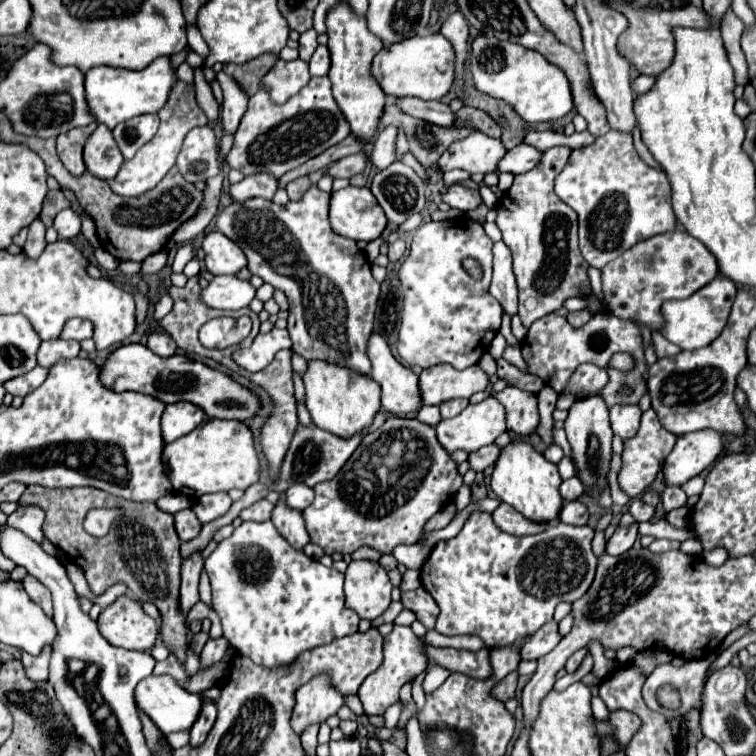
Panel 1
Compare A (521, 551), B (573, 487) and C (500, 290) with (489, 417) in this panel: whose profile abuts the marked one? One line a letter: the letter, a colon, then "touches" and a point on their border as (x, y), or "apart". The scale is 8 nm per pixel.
A: apart
B: apart
C: apart

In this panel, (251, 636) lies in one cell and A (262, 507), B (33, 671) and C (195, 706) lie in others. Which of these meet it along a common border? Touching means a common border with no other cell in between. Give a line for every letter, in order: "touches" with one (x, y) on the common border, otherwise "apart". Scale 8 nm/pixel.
A: touches (256, 521)
B: apart
C: apart

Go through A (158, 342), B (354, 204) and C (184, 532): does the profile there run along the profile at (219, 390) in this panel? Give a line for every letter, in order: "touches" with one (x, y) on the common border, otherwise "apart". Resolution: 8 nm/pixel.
A: touches (157, 354)
B: apart
C: apart

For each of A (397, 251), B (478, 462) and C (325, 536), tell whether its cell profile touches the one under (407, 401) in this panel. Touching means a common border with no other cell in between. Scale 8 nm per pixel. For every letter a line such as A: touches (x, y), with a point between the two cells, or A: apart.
A: apart
B: apart
C: touches (396, 415)

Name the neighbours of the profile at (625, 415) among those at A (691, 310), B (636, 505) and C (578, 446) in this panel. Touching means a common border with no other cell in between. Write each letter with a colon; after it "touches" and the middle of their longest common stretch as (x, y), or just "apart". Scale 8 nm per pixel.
A: apart
B: apart
C: touches (609, 422)

